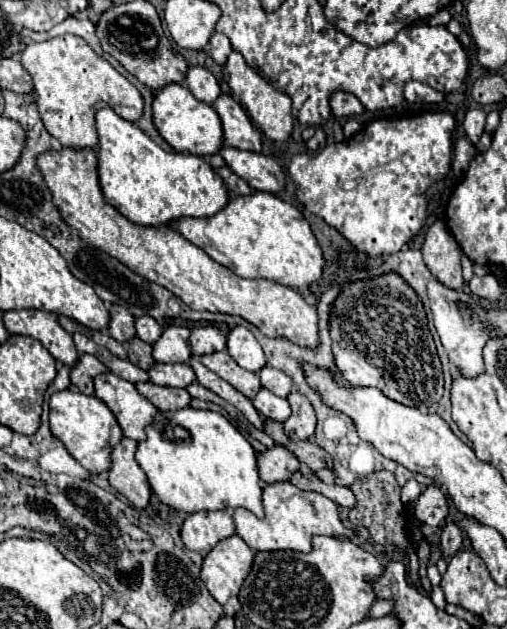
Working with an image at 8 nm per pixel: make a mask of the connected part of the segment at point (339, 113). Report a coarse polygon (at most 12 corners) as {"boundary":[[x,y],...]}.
{"boundary":[[346,91],[334,93],[330,107],[336,117],[366,111],[360,99]]}

